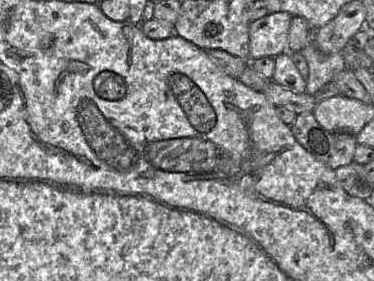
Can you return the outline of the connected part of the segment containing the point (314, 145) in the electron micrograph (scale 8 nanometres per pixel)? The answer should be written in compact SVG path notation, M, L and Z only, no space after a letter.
M312 112L298 114L295 122L289 126L291 127L291 131L297 142L312 156L329 166L331 169L335 170L353 162L354 153L358 145L356 136L324 129L317 122Z

